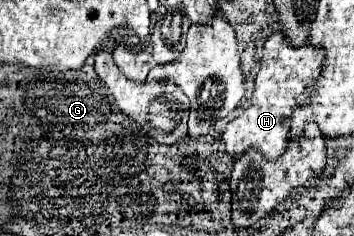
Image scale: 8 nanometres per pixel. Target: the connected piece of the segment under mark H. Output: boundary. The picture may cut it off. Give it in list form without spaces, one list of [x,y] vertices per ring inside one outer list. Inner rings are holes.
[[[273,34],[263,46],[261,70],[255,78],[255,92],[251,98],[251,106],[243,112],[243,116],[231,120],[227,130],[223,132],[223,142],[227,146],[227,154],[239,158],[247,152],[247,148],[259,148],[267,160],[275,160],[281,152],[287,150],[287,132],[289,132],[289,116],[297,108],[297,98],[307,92],[321,74],[323,52],[313,46],[295,48],[283,34]]]

